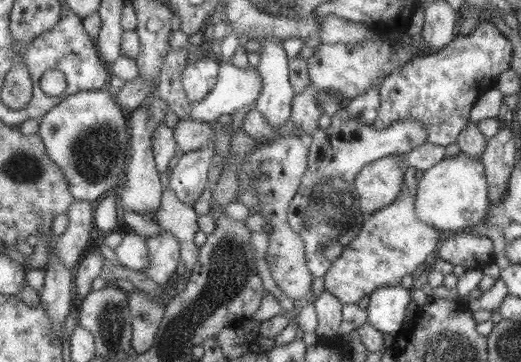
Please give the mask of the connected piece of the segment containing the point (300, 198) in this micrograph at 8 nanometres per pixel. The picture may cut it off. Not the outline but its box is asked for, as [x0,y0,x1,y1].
[287,106,426,277]

